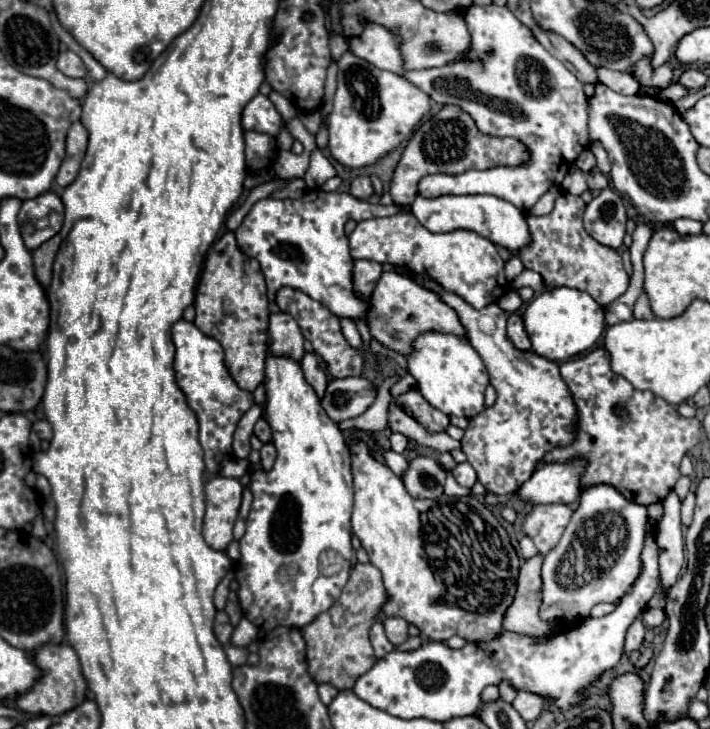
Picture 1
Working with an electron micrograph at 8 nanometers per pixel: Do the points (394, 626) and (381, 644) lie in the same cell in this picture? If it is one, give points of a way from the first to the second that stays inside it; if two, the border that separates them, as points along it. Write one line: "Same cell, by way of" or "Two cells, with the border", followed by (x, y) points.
Two cells, with the border (381, 620), (382, 624), (384, 625), (385, 635), (387, 635), (387, 639), (389, 639), (389, 641), (391, 641), (391, 643), (396, 648)

